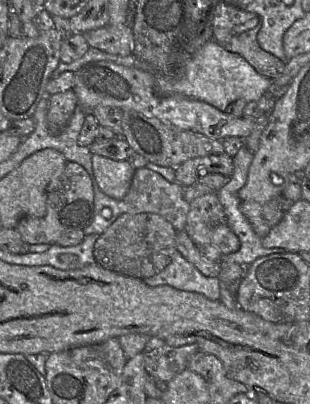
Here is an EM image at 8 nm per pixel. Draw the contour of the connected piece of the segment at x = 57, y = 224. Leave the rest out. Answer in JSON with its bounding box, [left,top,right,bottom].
[17,162,94,245]

